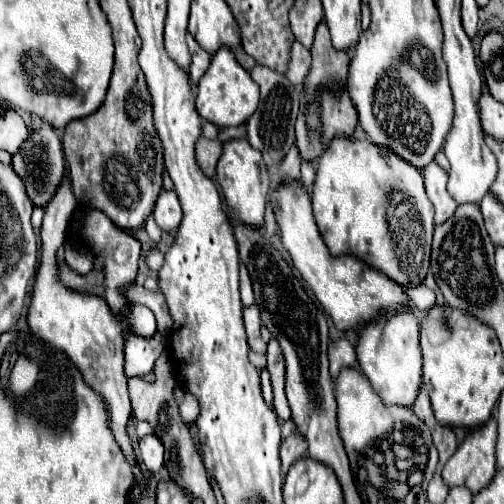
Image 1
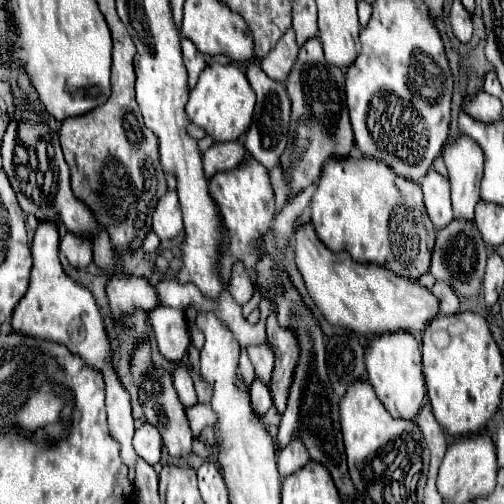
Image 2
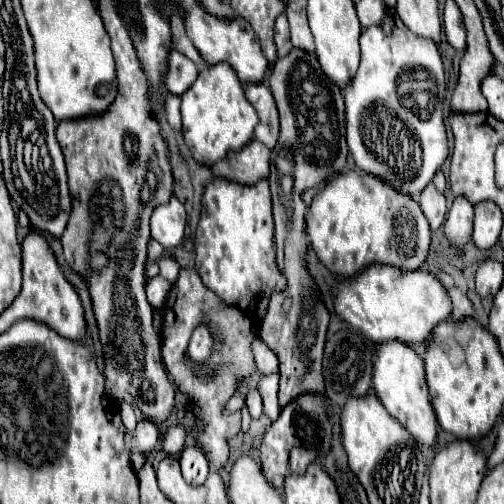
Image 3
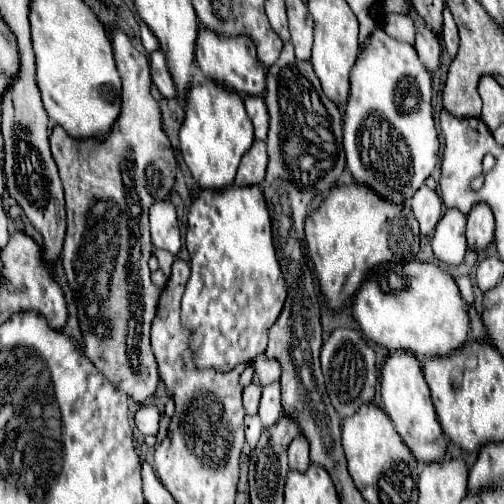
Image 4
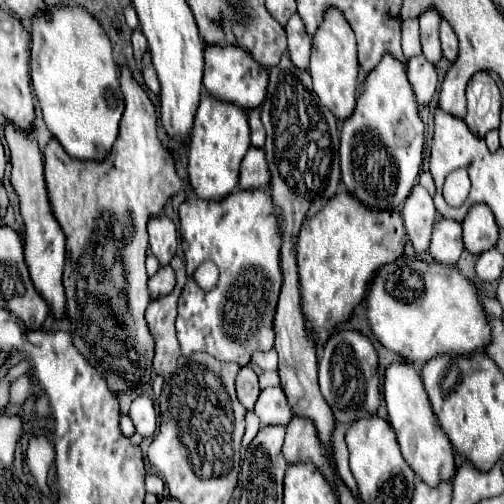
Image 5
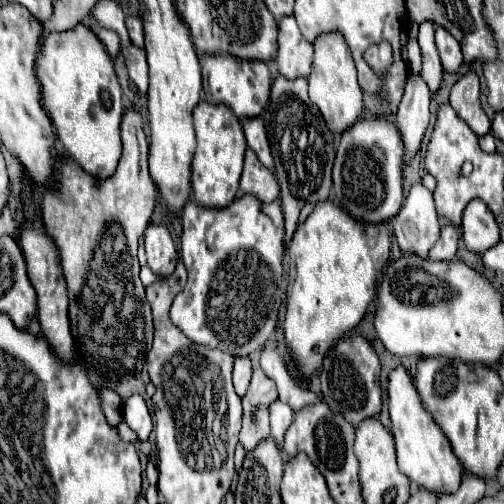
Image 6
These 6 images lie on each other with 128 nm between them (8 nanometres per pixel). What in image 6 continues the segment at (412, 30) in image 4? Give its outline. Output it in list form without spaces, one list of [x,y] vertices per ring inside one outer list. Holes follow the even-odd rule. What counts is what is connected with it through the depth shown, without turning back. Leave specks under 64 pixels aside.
[[[408,40],[408,66],[410,66],[410,78],[420,72],[420,46],[418,46],[418,40]]]

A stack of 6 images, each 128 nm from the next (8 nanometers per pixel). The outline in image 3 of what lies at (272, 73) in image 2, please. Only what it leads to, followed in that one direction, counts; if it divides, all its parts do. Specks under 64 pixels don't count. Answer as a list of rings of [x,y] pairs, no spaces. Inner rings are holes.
[[[284,12],[276,18],[276,24],[274,24],[274,42],[278,46],[278,56],[286,56],[292,50],[290,28],[288,28],[288,20],[286,20]]]

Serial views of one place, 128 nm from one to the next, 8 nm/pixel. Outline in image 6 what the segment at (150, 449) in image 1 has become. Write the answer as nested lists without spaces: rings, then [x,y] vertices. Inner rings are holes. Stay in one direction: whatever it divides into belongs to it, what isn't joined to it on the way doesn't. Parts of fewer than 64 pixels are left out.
[[[132,394],[122,408],[122,416],[126,424],[138,434],[140,440],[148,440],[152,434],[152,416],[146,408],[146,402],[140,394]]]

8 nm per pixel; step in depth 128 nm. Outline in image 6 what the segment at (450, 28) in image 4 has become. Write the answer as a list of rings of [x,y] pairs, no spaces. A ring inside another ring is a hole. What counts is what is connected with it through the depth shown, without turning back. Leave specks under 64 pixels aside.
[[[436,26],[436,48],[440,54],[442,68],[448,74],[456,74],[460,70],[460,66],[464,64],[462,50],[460,50],[460,44],[454,40],[454,36],[450,32],[446,32],[442,26]]]

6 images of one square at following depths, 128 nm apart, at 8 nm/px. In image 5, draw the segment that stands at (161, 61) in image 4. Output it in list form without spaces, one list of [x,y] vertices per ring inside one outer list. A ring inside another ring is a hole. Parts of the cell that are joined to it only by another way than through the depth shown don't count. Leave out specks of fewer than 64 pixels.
[[[144,54],[142,56],[142,78],[144,78],[144,84],[154,92],[158,94],[160,92],[160,84],[156,80],[156,72],[152,68],[152,62],[150,62],[150,54]]]

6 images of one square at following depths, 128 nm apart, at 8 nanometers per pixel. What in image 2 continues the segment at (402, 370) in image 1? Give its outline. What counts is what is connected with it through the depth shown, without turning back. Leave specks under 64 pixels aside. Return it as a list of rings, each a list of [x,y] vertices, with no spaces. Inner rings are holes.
[[[408,332],[382,334],[372,338],[370,348],[366,352],[366,372],[372,388],[376,390],[378,400],[394,418],[416,420],[422,406],[426,406],[426,384],[422,376],[422,352],[418,342]]]

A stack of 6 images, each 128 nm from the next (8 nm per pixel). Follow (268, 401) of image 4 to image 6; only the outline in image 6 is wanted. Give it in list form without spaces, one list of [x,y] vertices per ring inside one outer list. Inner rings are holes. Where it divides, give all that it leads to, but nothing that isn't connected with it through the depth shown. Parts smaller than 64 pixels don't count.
[[[276,400],[270,408],[270,426],[272,426],[272,434],[270,438],[276,442],[278,450],[282,452],[282,444],[284,444],[284,432],[288,430],[288,426],[294,420],[294,412],[288,404]]]

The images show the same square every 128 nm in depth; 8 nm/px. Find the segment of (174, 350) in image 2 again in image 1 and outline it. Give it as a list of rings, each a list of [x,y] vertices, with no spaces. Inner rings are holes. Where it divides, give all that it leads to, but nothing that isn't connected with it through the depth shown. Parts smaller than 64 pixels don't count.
[[[64,178],[56,196],[44,208],[44,220],[40,226],[42,254],[40,254],[40,264],[38,264],[36,278],[34,278],[34,288],[32,288],[26,322],[34,334],[38,334],[42,340],[50,342],[54,348],[62,350],[64,354],[68,354],[68,358],[80,368],[86,382],[92,388],[96,388],[100,392],[100,396],[106,400],[106,408],[110,414],[110,422],[108,422],[110,430],[126,458],[126,464],[132,470],[134,480],[144,488],[146,478],[138,466],[138,458],[134,454],[134,446],[128,436],[128,420],[132,416],[132,406],[130,406],[130,396],[128,396],[128,378],[124,374],[124,332],[132,330],[138,336],[152,338],[158,332],[156,318],[150,308],[138,306],[138,304],[132,304],[128,308],[128,312],[124,314],[124,318],[114,318],[104,298],[68,290],[60,282],[56,252],[62,246],[62,242],[66,240],[70,216],[72,216],[76,204],[78,202],[70,190],[70,180]]]

